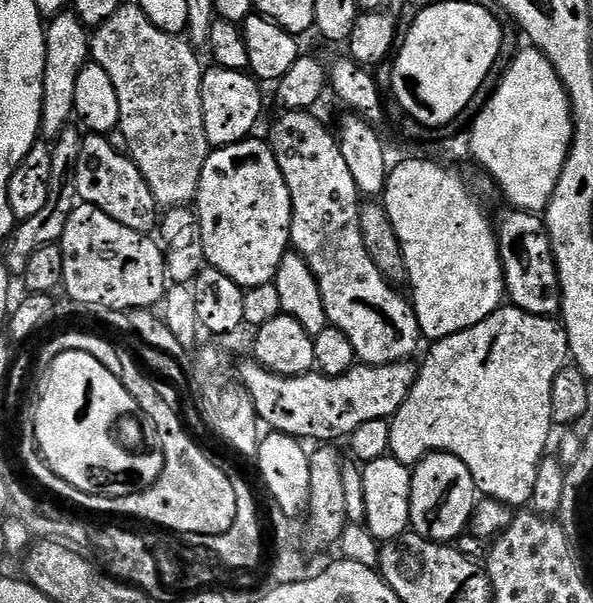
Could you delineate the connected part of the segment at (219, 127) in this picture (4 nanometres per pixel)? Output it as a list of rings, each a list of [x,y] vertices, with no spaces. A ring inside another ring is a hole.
[[[219,66],[209,67],[202,78],[202,122],[206,126],[206,138],[212,148],[225,148],[247,140],[254,122],[262,118],[260,107],[264,100],[260,97],[261,85],[256,76],[247,71],[226,70]]]

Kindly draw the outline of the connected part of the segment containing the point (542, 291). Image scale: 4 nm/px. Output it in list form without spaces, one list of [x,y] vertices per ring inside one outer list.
[[[508,210],[498,220],[496,229],[500,241],[500,260],[504,263],[507,299],[523,312],[555,317],[561,311],[562,297],[560,275],[556,272],[556,255],[552,253],[552,240],[548,237],[547,223],[539,215]]]

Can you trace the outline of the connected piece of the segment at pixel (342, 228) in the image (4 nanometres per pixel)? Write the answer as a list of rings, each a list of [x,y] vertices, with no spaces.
[[[284,110],[277,120],[271,121],[272,129],[267,138],[266,143],[272,147],[274,158],[278,162],[278,170],[282,170],[282,178],[286,178],[286,186],[290,190],[290,202],[292,203],[292,238],[291,247],[303,256],[304,261],[310,266],[312,273],[316,275],[318,286],[322,290],[322,306],[326,306],[326,318],[329,325],[338,330],[342,330],[342,334],[346,334],[346,338],[350,338],[350,346],[354,346],[356,351],[356,359],[361,364],[396,364],[400,360],[408,360],[416,352],[416,347],[422,344],[420,335],[420,327],[418,326],[418,318],[416,312],[412,309],[409,297],[407,295],[399,296],[395,292],[397,290],[394,284],[387,280],[377,266],[374,260],[367,253],[366,245],[363,242],[362,230],[357,220],[358,201],[361,199],[360,191],[356,188],[354,178],[350,178],[350,174],[346,172],[346,158],[342,158],[342,150],[340,149],[340,141],[335,131],[328,132],[328,128],[319,120],[311,111],[308,110]]]

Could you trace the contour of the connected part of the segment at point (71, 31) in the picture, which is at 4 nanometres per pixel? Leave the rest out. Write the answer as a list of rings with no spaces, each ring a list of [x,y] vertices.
[[[65,10],[59,16],[51,17],[44,33],[44,45],[46,46],[46,66],[44,67],[44,89],[38,119],[44,127],[45,137],[43,136],[43,139],[52,142],[60,135],[63,128],[69,127],[73,119],[74,82],[82,66],[90,60],[90,32],[75,14]]]

